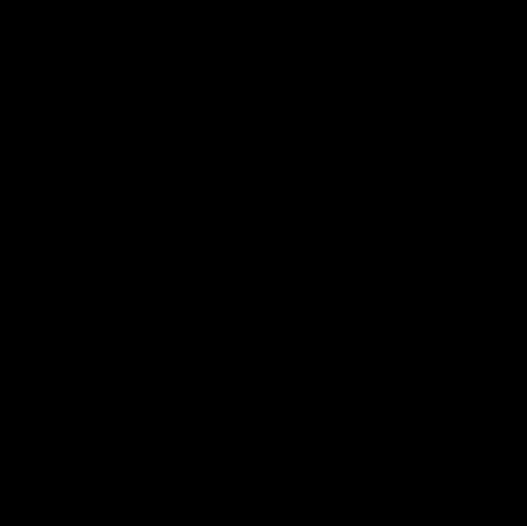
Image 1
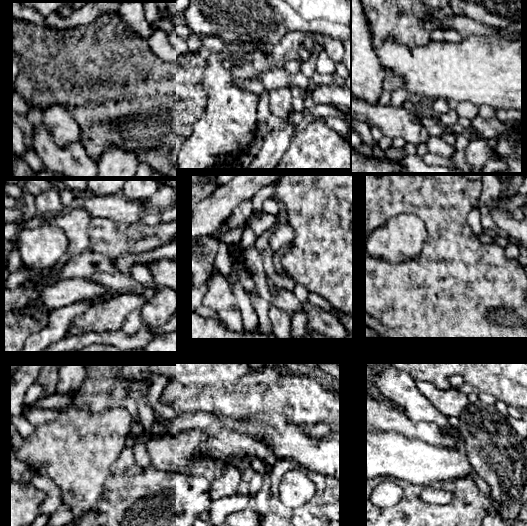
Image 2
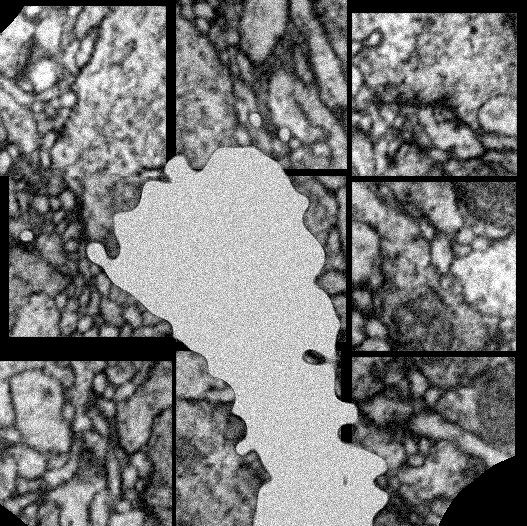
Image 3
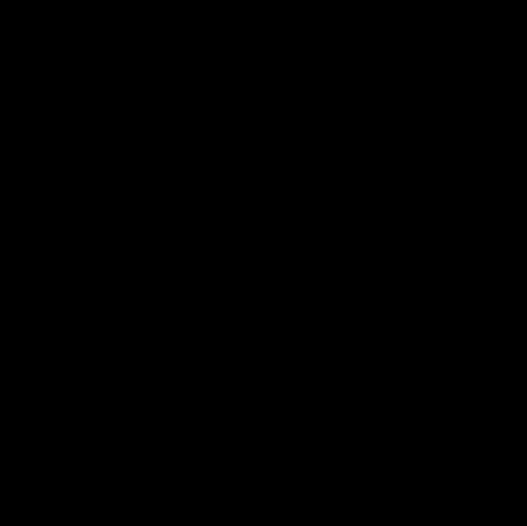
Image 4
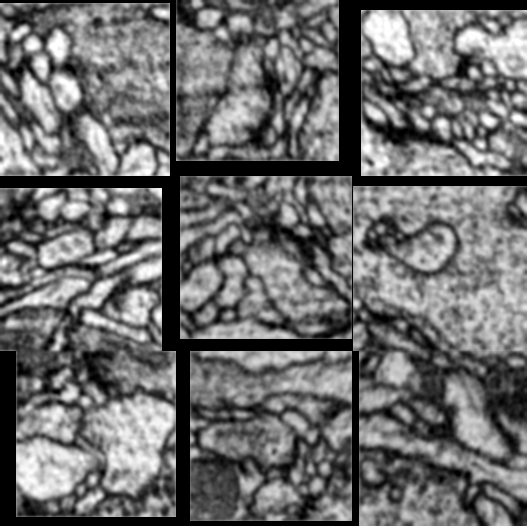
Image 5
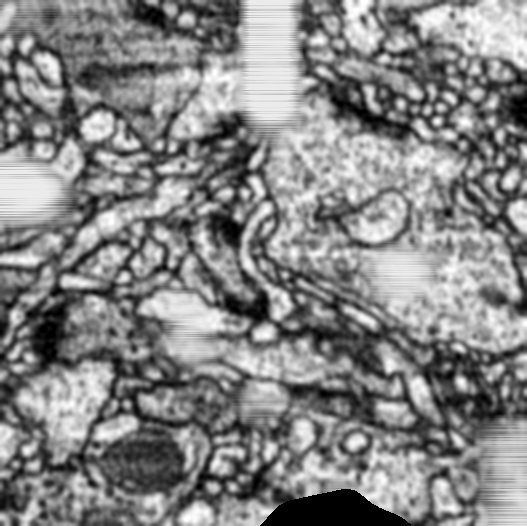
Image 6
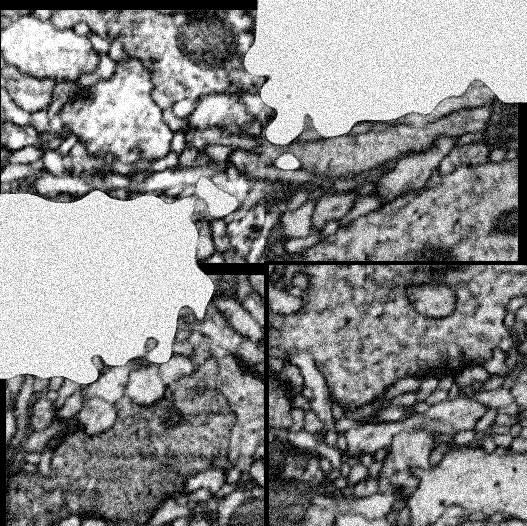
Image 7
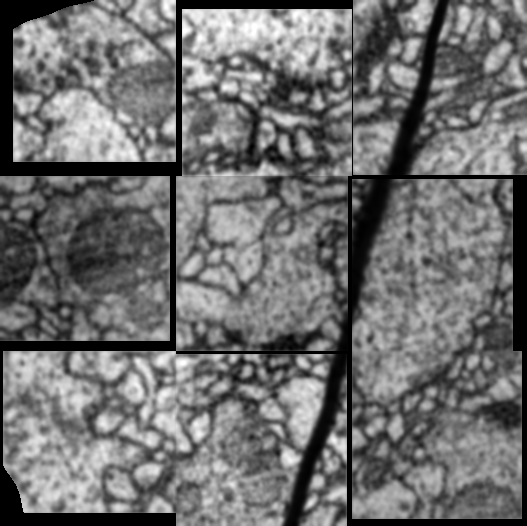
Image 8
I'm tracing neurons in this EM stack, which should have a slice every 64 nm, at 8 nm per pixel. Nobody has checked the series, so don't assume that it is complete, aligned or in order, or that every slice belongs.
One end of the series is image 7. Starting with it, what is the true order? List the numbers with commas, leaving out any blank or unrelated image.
7, 2, 6, 5, 3, 8

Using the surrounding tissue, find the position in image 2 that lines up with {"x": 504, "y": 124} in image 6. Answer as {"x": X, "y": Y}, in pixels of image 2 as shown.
{"x": 498, "y": 163}

